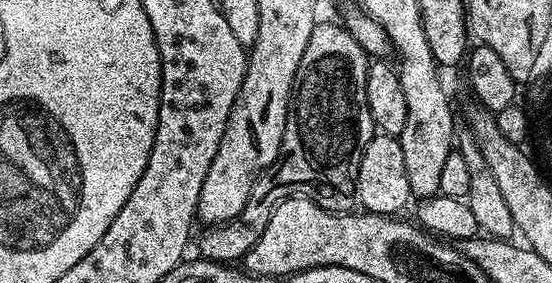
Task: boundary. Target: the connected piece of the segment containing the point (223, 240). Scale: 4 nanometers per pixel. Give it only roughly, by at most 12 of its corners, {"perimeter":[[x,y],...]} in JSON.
{"perimeter":[[344,25],[314,26],[279,156],[237,217],[202,229],[233,264],[275,200],[349,212],[363,152],[368,54]]}

